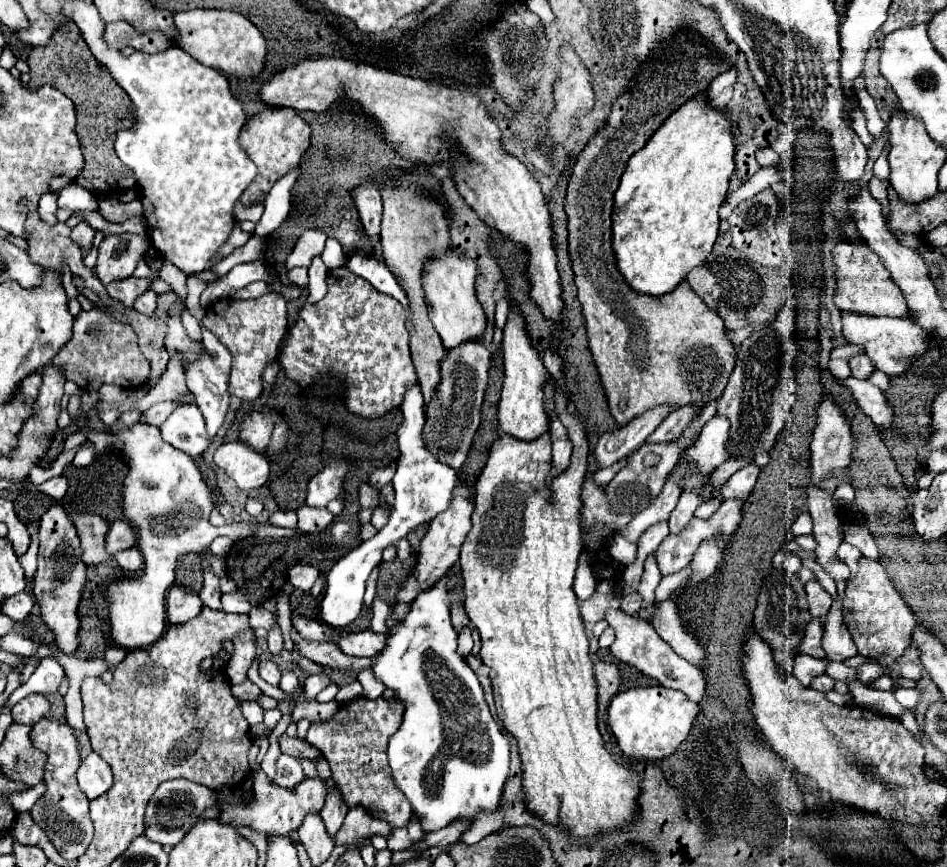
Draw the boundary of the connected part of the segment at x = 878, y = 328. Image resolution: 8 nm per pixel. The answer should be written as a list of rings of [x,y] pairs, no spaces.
[[[843,311],[841,313],[843,321],[843,335],[847,343],[861,345],[867,353],[867,357],[873,361],[873,365],[887,373],[887,375],[901,375],[915,357],[927,351],[929,347],[929,333],[915,325],[909,319],[897,319],[897,317],[873,317],[873,315],[859,315],[853,311]]]

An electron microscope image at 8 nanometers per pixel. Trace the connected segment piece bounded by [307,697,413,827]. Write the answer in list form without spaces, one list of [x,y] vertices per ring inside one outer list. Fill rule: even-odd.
[[[365,699],[345,703],[329,723],[311,725],[307,741],[315,745],[331,765],[333,781],[345,795],[349,807],[365,807],[373,817],[387,821],[391,827],[405,827],[411,819],[409,801],[393,785],[389,765],[387,765],[387,741],[399,729],[403,721],[403,705],[397,701],[385,699]]]

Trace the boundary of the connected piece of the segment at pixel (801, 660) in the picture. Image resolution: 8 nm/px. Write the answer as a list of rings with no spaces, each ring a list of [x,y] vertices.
[[[801,653],[797,657],[793,657],[793,667],[789,671],[779,665],[779,673],[781,675],[795,677],[805,687],[809,687],[813,675],[819,675],[823,671],[825,671],[825,661],[823,659],[813,659],[809,655],[801,655]]]

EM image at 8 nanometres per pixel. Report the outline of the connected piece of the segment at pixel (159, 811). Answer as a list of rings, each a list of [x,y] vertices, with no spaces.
[[[171,779],[161,783],[145,811],[145,835],[151,841],[161,843],[163,847],[175,847],[185,837],[185,833],[195,825],[197,817],[201,817],[205,809],[217,803],[217,797],[213,795],[215,793],[211,789],[187,779]]]

